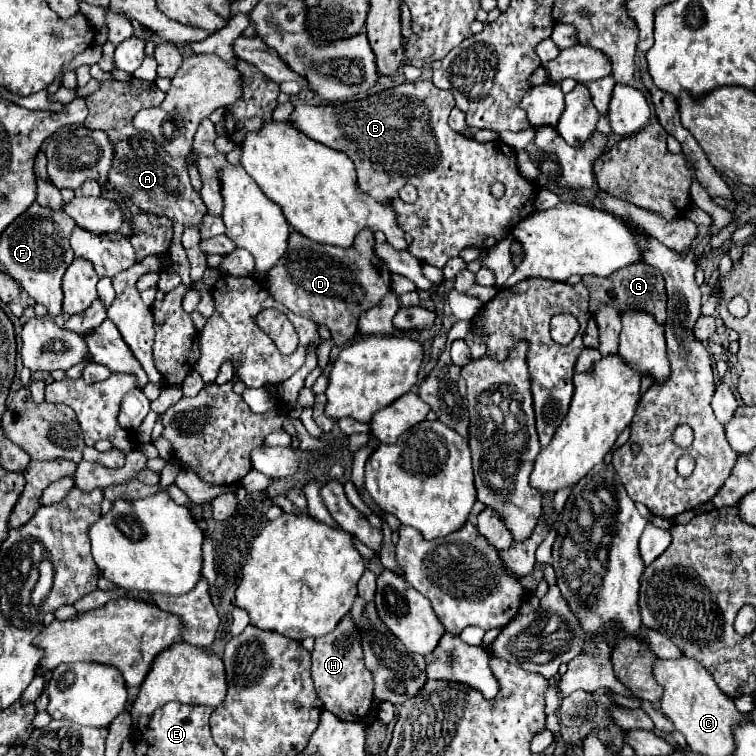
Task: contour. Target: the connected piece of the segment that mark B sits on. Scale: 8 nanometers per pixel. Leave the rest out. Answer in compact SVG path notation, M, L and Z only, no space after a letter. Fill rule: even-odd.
M416 81L378 91L358 101L338 103L338 107L298 105L288 121L298 131L306 133L306 137L330 149L344 151L356 163L360 189L378 201L392 201L398 213L400 227L404 227L404 231L410 233L414 239L412 245L408 245L408 251L420 261L442 269L452 257L458 257L458 253L466 247L476 247L484 251L494 247L500 239L508 237L512 227L526 215L530 215L538 193L538 187L534 189L534 185L530 181L524 181L520 171L516 171L516 151L512 147L504 145L502 141L480 143L450 129L448 115L452 109L452 93L438 89L432 81ZM494 181L500 181L506 187L506 193L500 199L490 193L490 185ZM406 183L418 189L418 201L412 205L404 203L398 197L398 191Z

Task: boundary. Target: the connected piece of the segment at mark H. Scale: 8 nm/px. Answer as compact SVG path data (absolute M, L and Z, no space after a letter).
M342 617L336 629L316 639L312 651L312 679L316 693L324 703L324 709L332 711L342 721L366 721L374 701L374 679L364 665L364 653L360 647L362 633L352 617Z

